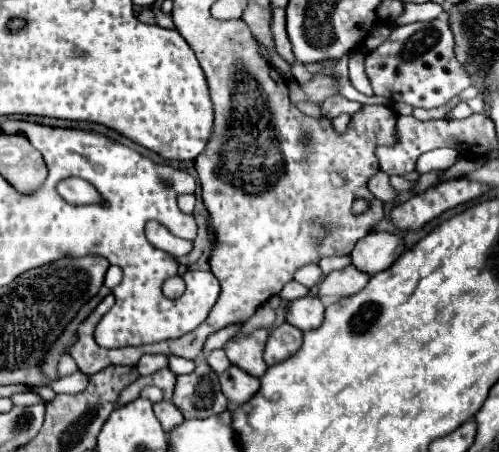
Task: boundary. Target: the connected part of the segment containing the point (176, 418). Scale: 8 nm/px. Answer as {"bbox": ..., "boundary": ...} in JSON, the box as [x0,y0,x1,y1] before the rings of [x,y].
{"bbox":[154,401,184,433],"boundary":[[[158,401],[158,403],[154,403],[154,413],[156,413],[156,417],[162,423],[162,427],[164,427],[166,433],[172,427],[176,427],[176,425],[180,425],[184,421],[182,413],[170,401]]]}

